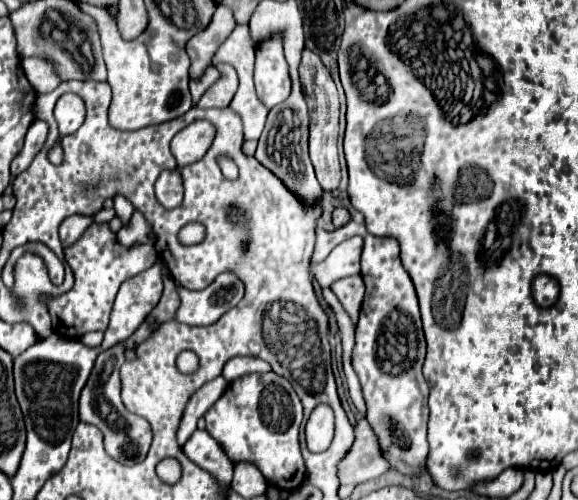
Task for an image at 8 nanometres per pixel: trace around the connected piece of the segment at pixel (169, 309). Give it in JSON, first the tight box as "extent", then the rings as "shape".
{"extent":[79,294,181,466],"shape":[[[173,294],[173,304],[157,304],[153,308],[153,312],[147,316],[147,320],[123,342],[103,350],[97,360],[95,360],[95,366],[91,370],[91,376],[81,392],[81,398],[79,398],[79,418],[83,418],[83,422],[87,424],[93,424],[93,426],[99,426],[101,432],[105,434],[105,450],[111,458],[115,458],[117,462],[125,464],[125,466],[133,466],[133,464],[139,464],[145,460],[147,456],[147,450],[151,446],[151,428],[147,424],[147,420],[143,420],[141,416],[135,416],[131,412],[127,412],[123,408],[123,402],[121,402],[121,382],[119,382],[119,368],[121,364],[125,362],[125,352],[127,350],[133,350],[137,348],[137,344],[145,342],[147,338],[151,338],[151,334],[155,330],[159,330],[159,326],[163,322],[171,322],[175,320],[175,312],[179,308],[181,300],[177,294]]]}

